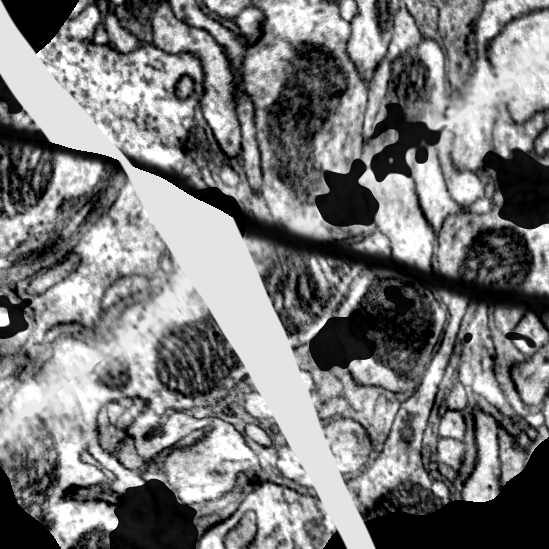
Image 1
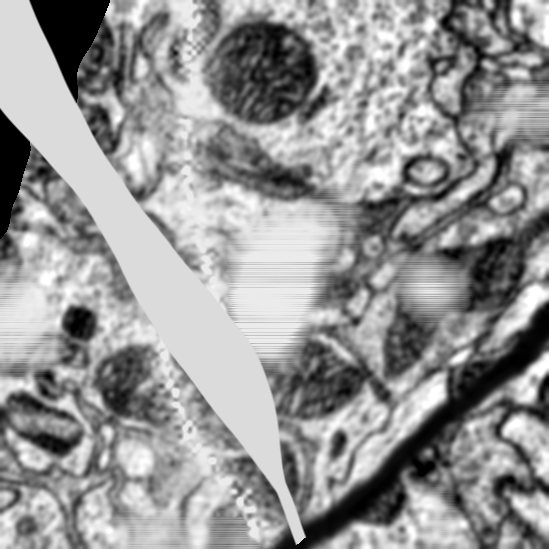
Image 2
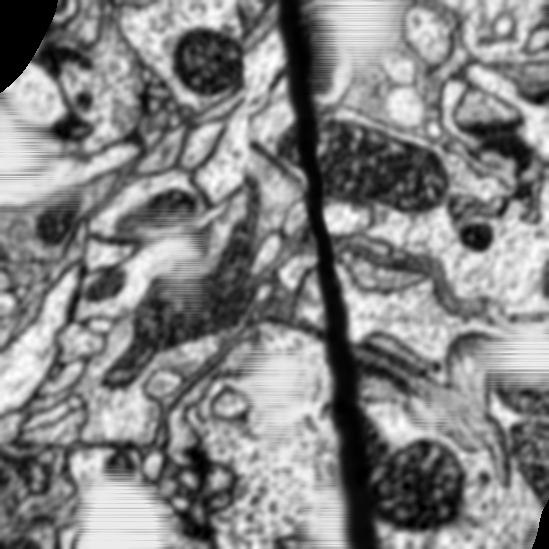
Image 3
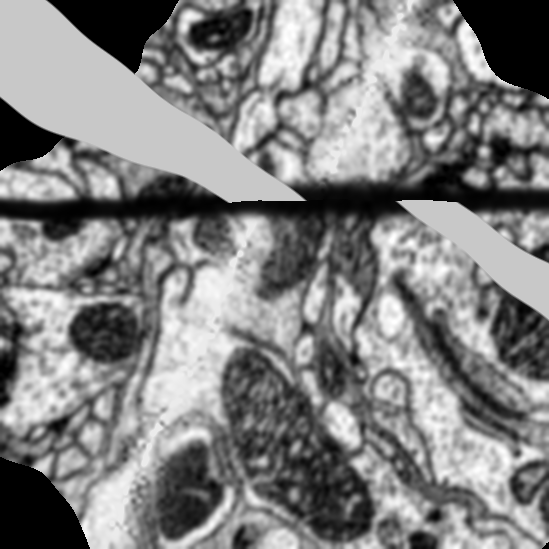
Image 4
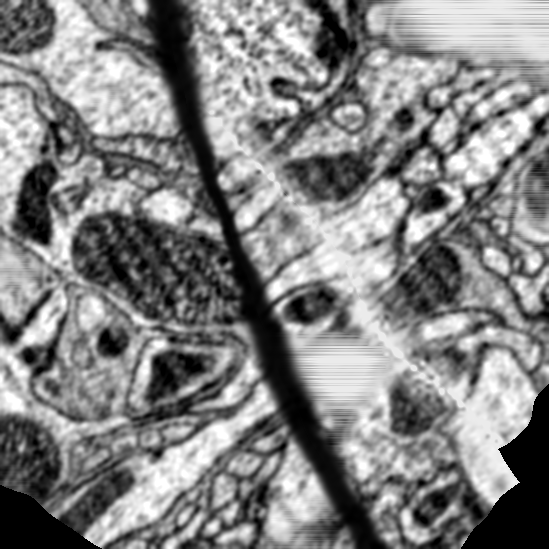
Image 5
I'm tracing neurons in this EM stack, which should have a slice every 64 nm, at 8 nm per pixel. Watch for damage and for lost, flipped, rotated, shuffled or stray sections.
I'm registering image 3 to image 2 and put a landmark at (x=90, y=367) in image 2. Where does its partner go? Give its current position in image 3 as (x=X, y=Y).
(x=457, y=196)

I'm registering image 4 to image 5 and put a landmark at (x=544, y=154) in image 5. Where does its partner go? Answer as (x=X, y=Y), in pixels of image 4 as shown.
(x=262, y=4)

